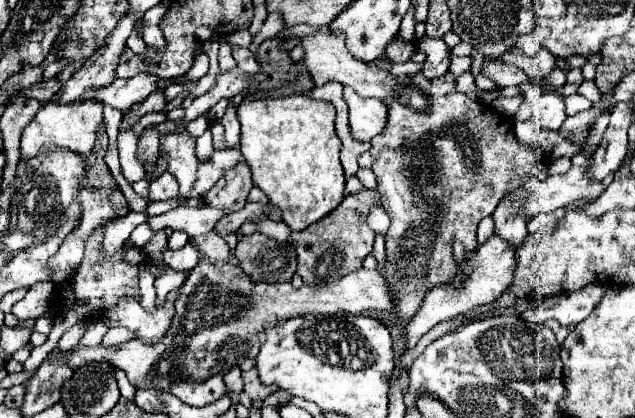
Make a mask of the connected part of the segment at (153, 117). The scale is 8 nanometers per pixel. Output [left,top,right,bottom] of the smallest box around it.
[134,112,167,135]

